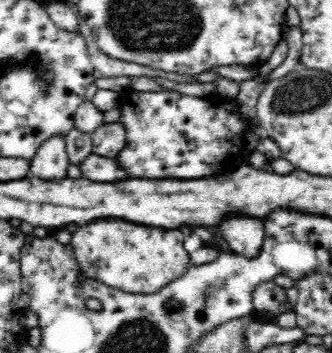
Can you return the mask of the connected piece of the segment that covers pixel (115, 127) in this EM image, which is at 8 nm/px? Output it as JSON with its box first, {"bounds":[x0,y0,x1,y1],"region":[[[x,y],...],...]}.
{"bounds":[91,122,126,159],"region":[[[106,122],[91,133],[91,138],[94,154],[115,159],[126,145],[126,128],[122,122]]]}

